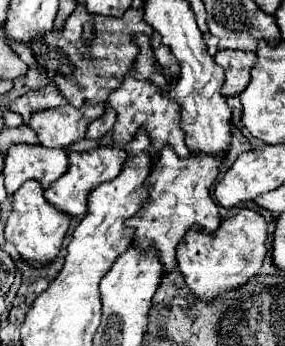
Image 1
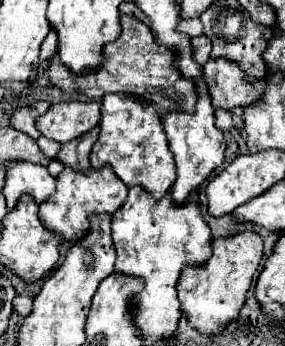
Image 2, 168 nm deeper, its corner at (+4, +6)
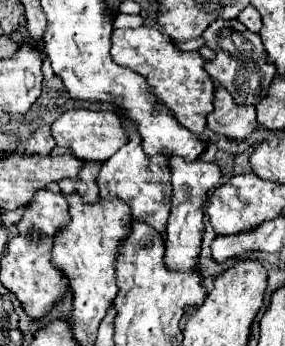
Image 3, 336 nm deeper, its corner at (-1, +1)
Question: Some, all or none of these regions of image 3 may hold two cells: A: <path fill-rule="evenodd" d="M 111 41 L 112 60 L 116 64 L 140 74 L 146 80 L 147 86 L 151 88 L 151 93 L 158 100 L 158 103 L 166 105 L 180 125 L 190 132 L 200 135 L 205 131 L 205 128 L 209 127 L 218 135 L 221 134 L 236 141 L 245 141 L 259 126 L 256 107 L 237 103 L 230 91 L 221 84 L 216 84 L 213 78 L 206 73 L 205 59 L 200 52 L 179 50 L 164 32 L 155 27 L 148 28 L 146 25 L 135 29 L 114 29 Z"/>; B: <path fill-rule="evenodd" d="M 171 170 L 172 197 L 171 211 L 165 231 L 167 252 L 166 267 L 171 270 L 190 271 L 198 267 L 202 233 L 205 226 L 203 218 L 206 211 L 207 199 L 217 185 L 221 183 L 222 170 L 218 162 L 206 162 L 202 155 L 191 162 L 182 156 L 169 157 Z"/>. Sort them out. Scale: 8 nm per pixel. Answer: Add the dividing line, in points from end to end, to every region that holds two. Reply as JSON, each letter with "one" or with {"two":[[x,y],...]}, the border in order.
{"A":{"two":[[216,84],[212,95],[213,107],[206,116],[207,126]]},"B":"one"}

